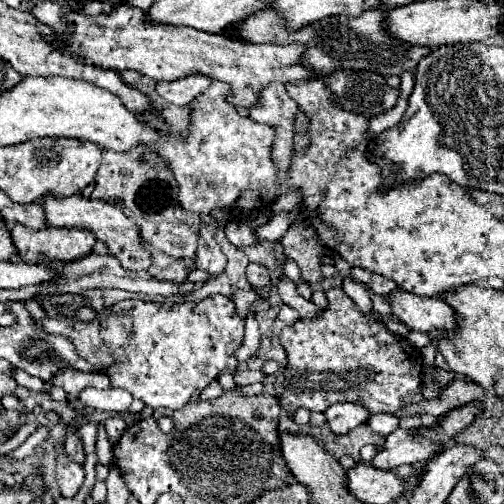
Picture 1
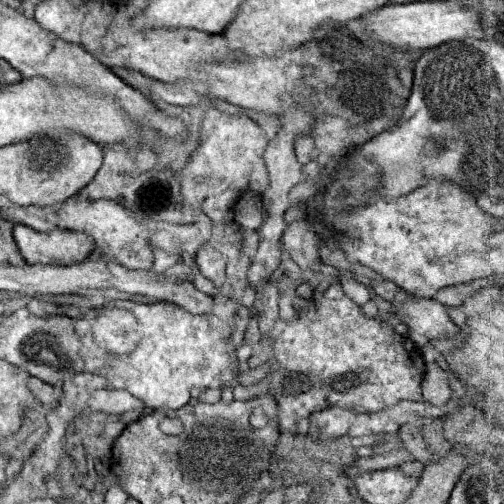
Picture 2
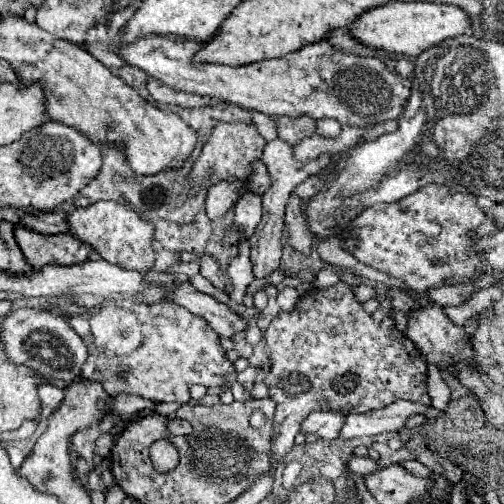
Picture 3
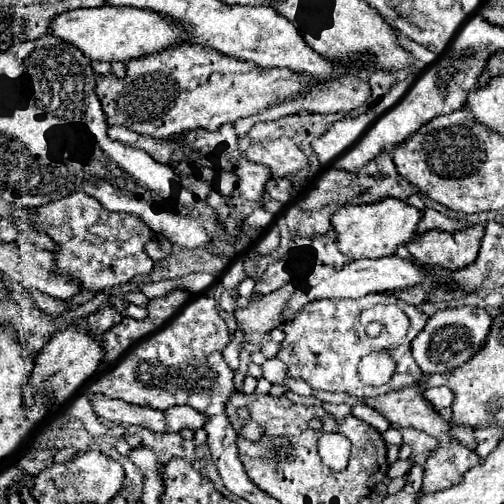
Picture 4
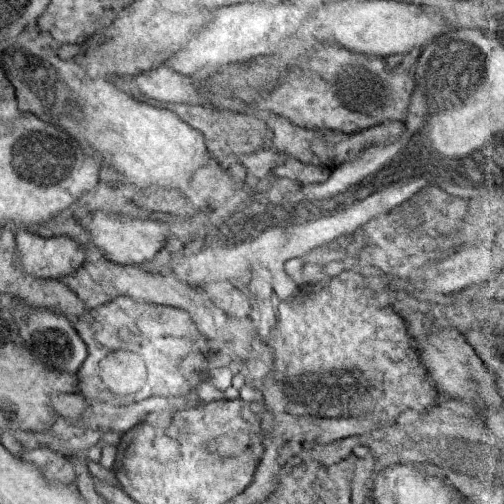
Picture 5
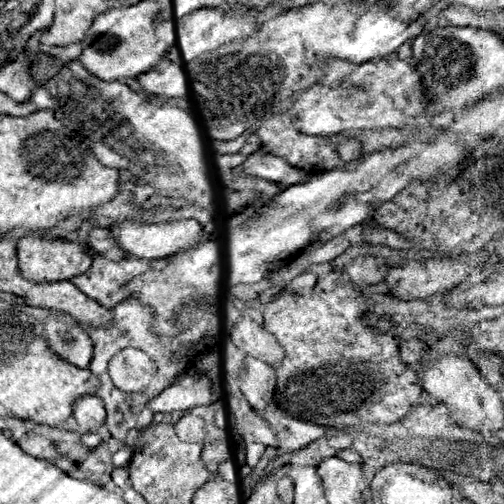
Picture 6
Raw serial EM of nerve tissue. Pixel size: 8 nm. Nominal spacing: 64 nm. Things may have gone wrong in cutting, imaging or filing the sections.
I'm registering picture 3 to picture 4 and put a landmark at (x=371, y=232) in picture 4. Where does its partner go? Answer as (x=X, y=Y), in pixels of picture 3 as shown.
(x=124, y=240)

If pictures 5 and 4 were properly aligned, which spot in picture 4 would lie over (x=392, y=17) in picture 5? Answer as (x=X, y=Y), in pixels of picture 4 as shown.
(x=117, y=22)

